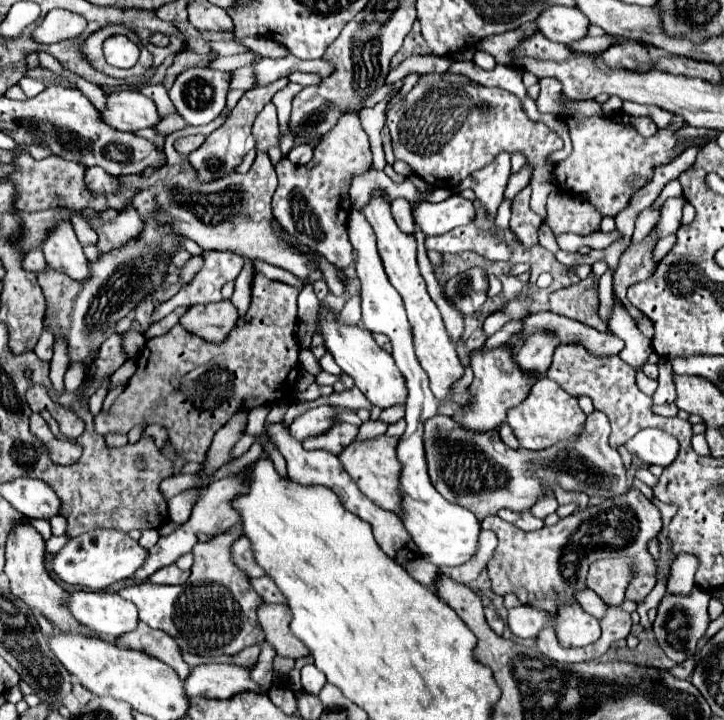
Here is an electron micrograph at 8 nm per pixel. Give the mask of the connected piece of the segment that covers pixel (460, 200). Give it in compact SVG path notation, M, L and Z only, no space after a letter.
M454 193L442 203L422 201L418 209L414 209L414 219L426 235L448 233L454 227L472 223L474 217L476 217L474 203L464 199L460 193Z

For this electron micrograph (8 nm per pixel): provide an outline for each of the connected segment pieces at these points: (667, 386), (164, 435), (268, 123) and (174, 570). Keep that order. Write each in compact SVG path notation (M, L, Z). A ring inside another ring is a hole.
M660 359L658 361L660 367L660 377L658 377L658 389L654 393L654 403L662 405L662 403L672 403L676 399L676 389L672 383L672 371L670 371L670 361L668 359Z
M148 425L148 429L144 431L144 435L152 437L152 439L156 441L156 447L158 447L160 451L162 451L164 445L168 443L168 431L166 431L166 427L162 427L162 425Z
M268 103L254 121L254 137L256 137L256 149L268 151L272 145L280 143L280 129L276 119L276 107Z
M168 565L168 567L158 569L150 577L150 581L156 585L182 585L188 581L188 577L190 577L190 571L182 571L176 565Z

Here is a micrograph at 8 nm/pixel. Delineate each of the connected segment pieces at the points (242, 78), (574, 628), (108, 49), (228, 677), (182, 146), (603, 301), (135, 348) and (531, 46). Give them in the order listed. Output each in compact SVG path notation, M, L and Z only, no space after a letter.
M234 70L232 71L230 89L242 89L248 91L253 89L255 80L253 70Z
M562 605L556 619L556 635L562 647L586 647L600 637L600 623L576 605Z
M114 35L104 41L104 57L110 65L132 67L138 61L138 45L124 35Z
M198 665L192 669L190 677L184 681L188 697L204 695L216 699L230 699L242 691L266 695L266 691L252 681L250 669L238 665Z
M190 135L190 137L182 137L182 139L178 139L176 143L174 143L174 149L178 151L178 153L182 153L182 155L188 155L188 153L192 153L192 151L196 151L202 143L204 143L204 135Z
M610 269L600 277L600 317L604 321L608 321L608 313L610 313L610 303L614 301L612 295L612 273Z
M140 333L126 335L126 339L124 339L124 351L128 353L128 357L138 355L142 351L142 347L144 347L144 337Z
M536 33L528 39L522 41L522 45L514 53L516 57L534 57L534 59L552 59L552 61L562 61L570 57L570 49L562 43L552 43L548 41L542 33Z

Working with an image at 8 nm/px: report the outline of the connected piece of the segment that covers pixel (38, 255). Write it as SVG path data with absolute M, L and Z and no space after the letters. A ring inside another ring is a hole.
M34 251L34 253L28 253L24 259L22 259L22 269L30 271L30 273L42 273L46 269L46 261L42 257L42 251Z

